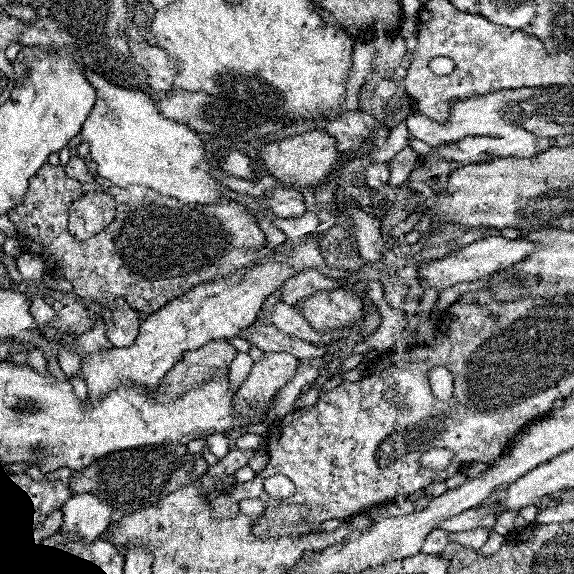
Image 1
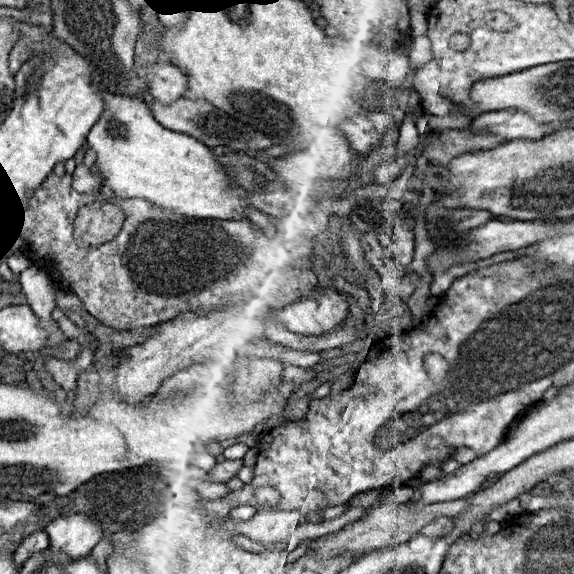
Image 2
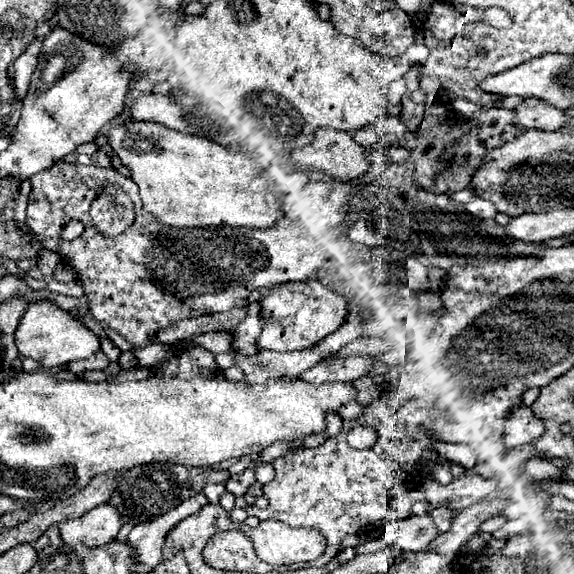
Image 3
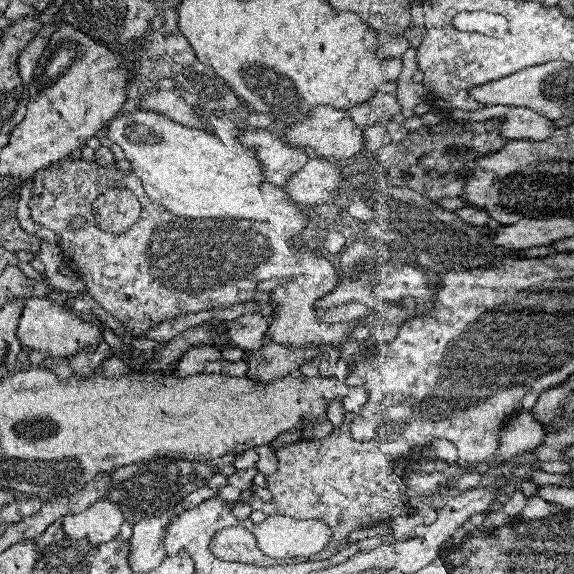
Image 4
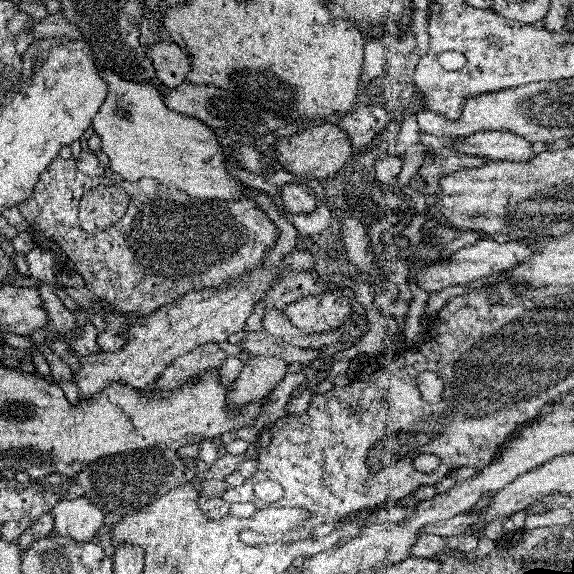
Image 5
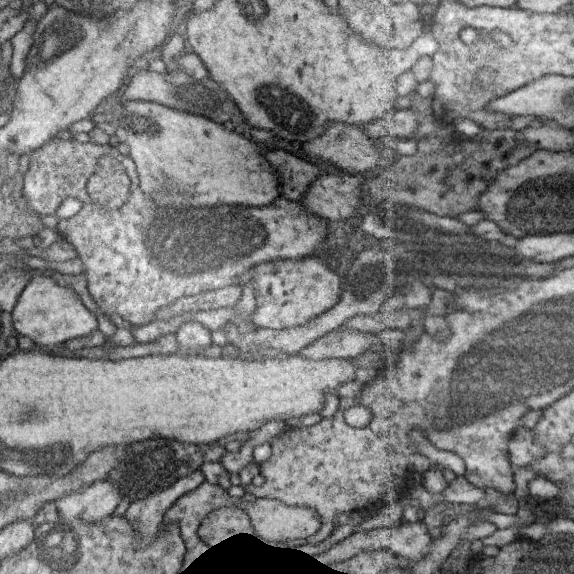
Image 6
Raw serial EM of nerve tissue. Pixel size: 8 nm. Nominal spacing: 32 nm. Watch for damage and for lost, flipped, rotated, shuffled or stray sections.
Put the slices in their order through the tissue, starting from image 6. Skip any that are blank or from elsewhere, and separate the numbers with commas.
6, 3, 4, 2, 5, 1

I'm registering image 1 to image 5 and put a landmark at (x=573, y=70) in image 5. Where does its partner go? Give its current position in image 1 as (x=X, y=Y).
(x=563, y=75)

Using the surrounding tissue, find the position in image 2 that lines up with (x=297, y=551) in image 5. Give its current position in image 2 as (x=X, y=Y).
(x=303, y=532)

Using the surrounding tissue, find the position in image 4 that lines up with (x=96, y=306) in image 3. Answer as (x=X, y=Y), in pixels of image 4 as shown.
(x=101, y=299)

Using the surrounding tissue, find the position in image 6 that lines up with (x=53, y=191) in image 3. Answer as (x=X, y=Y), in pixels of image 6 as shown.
(x=50, y=169)

